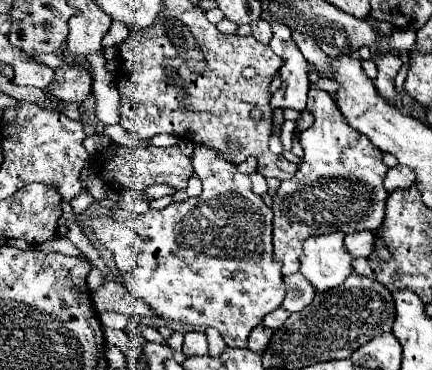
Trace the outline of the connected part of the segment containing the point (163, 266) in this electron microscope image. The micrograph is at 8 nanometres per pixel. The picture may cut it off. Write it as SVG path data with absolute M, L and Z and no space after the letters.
M196 145L192 163L196 175L204 183L200 197L174 201L162 211L150 209L144 215L134 215L132 223L92 213L88 217L88 227L96 239L114 253L116 267L126 277L124 285L134 297L144 299L168 321L194 327L214 327L220 331L228 347L246 347L250 331L262 323L264 315L282 305L286 291L280 263L272 259L272 209L260 195L252 193L248 175L238 173L218 151Z

